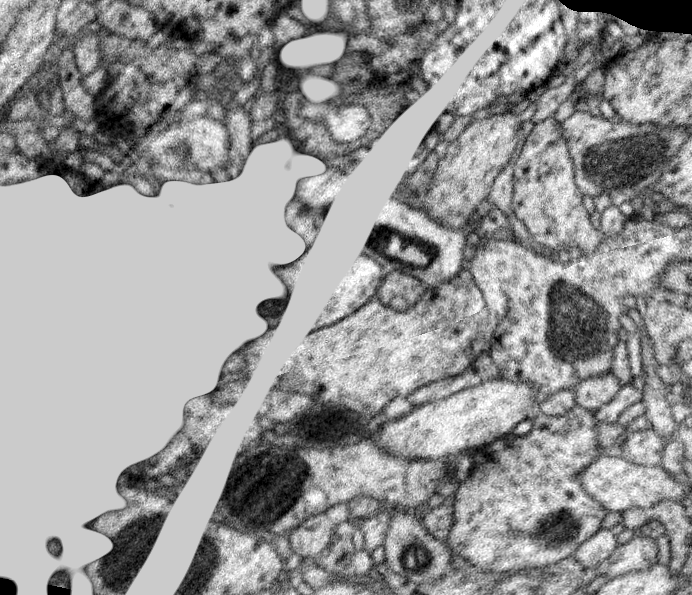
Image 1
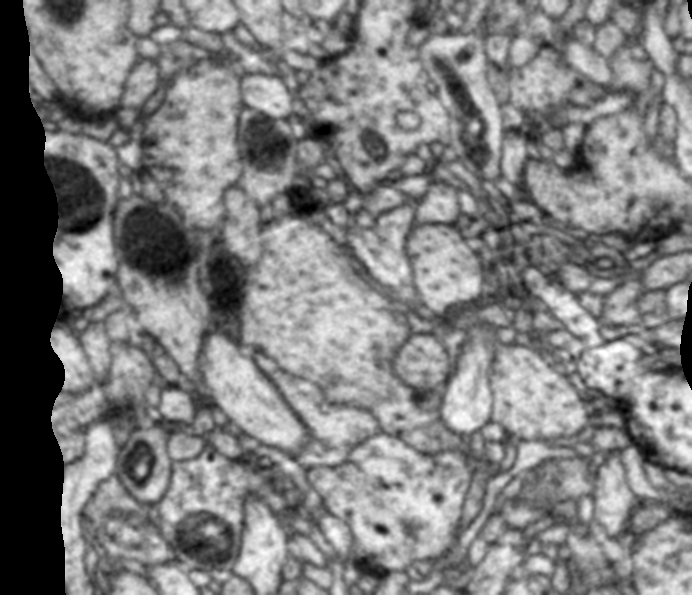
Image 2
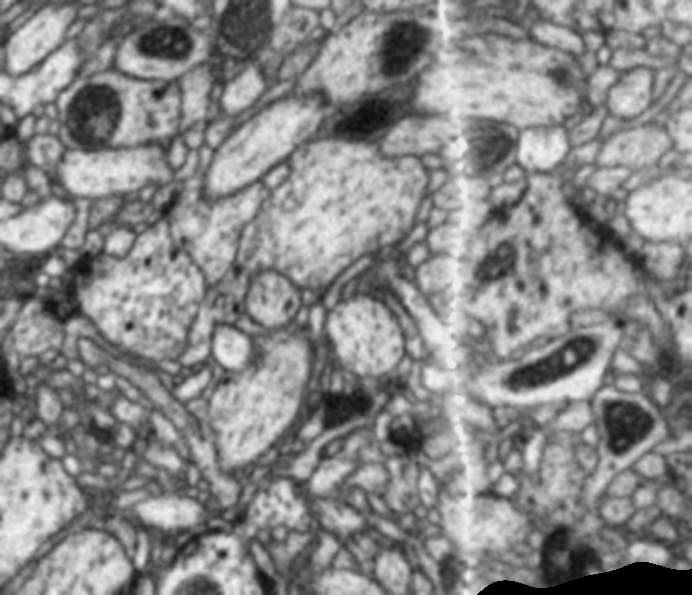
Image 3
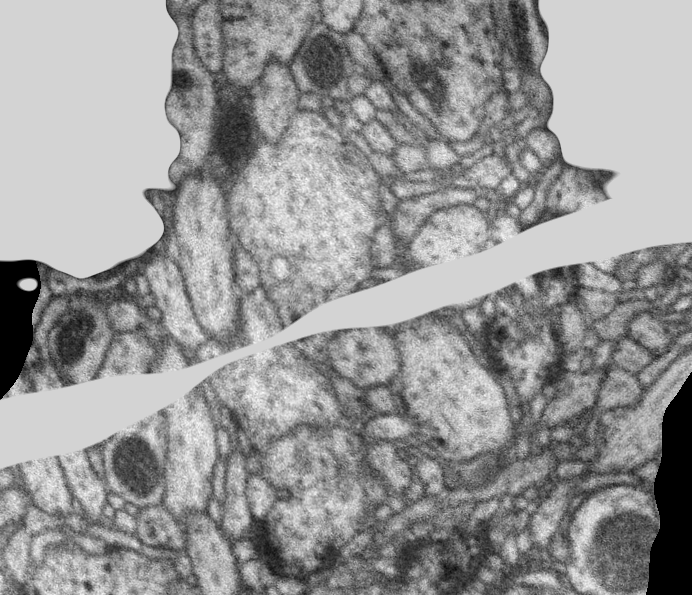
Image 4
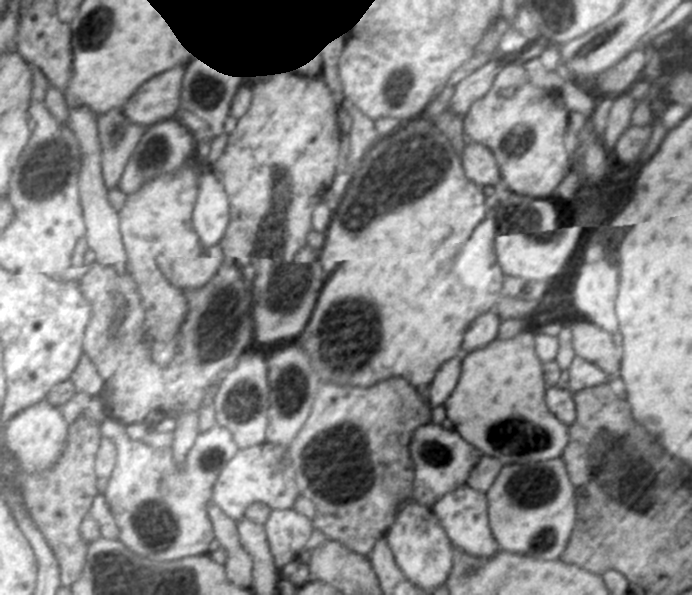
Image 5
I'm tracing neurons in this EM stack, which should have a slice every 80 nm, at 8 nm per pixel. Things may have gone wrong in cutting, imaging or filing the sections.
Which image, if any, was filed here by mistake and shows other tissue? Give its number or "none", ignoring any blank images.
5

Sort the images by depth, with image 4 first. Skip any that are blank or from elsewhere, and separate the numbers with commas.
4, 3, 2, 1

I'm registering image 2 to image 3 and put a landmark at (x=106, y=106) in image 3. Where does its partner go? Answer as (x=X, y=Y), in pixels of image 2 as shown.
(x=195, y=524)

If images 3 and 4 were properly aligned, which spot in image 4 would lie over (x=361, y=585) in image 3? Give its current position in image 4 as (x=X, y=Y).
(x=671, y=374)

